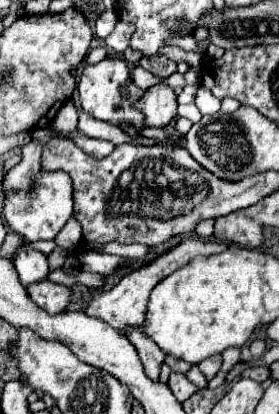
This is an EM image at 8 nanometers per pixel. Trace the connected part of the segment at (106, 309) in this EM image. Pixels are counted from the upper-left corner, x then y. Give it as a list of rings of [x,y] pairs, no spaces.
[[[190,236],[190,238],[184,238],[180,244],[176,244],[174,248],[166,250],[164,254],[156,256],[152,262],[128,272],[126,276],[122,276],[122,280],[110,290],[110,292],[104,292],[100,294],[98,298],[94,298],[90,302],[90,306],[84,310],[88,316],[96,316],[96,318],[102,318],[104,322],[112,324],[112,328],[118,328],[118,332],[126,334],[126,328],[128,326],[140,326],[146,318],[146,306],[148,306],[148,300],[150,300],[150,292],[154,290],[154,286],[164,280],[166,276],[170,276],[172,272],[176,272],[178,268],[182,268],[184,264],[188,264],[192,258],[196,256],[210,256],[210,254],[218,254],[226,248],[224,242],[216,240],[216,238],[210,238],[210,240],[202,240],[198,236]]]

